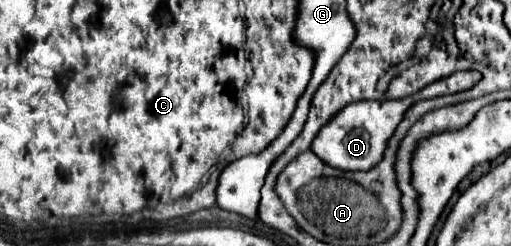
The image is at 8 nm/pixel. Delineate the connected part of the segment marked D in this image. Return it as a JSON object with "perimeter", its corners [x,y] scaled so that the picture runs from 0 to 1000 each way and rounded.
{"perimeter":[[[890,293],[875,317],[863,317],[847,333],[843,350],[785,398],[785,407],[714,407],[714,415],[691,415],[679,423],[652,472],[620,545],[620,561],[609,585],[609,610],[644,675],[663,691],[722,691],[730,667],[738,667],[750,634],[750,610],[757,593],[757,561],[773,537],[773,512],[785,496],[793,447],[808,431],[820,407],[855,398],[871,382],[890,382],[926,358],[941,325],[941,293]]]}

